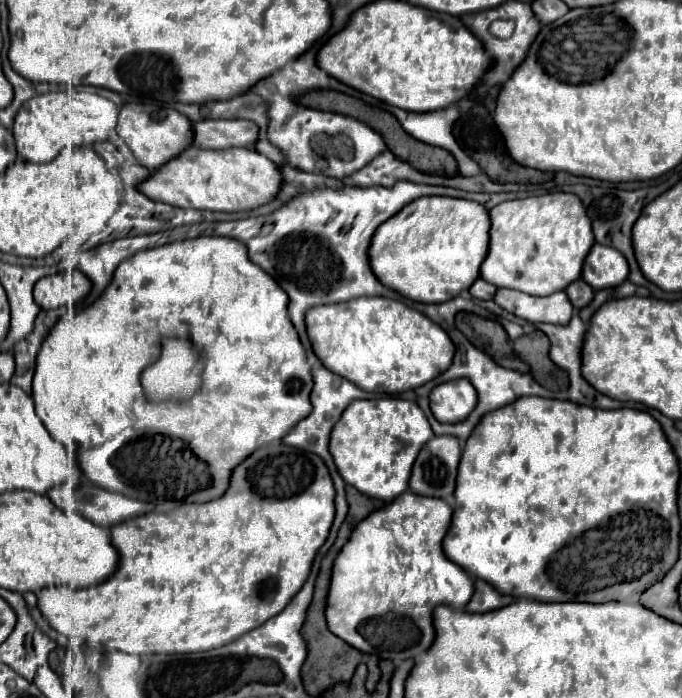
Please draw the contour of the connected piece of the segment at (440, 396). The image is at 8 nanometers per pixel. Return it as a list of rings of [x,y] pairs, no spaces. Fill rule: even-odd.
[[[467,379],[437,385],[431,395],[431,411],[441,423],[461,423],[475,409],[475,387]]]

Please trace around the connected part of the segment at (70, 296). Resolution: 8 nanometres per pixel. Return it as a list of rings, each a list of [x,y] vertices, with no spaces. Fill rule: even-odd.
[[[61,271],[35,283],[33,295],[41,309],[59,309],[87,297],[91,281],[81,271]]]

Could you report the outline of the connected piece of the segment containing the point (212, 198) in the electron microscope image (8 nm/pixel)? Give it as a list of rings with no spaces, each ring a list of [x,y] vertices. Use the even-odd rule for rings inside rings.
[[[189,147],[179,157],[171,159],[165,167],[157,169],[139,191],[161,203],[201,203],[201,205],[175,205],[207,211],[249,211],[257,209],[263,203],[269,203],[283,187],[283,175],[279,167],[259,151],[251,149],[229,149],[229,151],[203,151]]]

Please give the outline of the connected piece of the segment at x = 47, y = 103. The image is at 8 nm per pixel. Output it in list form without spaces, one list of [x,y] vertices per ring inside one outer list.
[[[69,91],[35,95],[33,99],[23,103],[23,107],[15,117],[13,133],[19,157],[31,163],[47,163],[53,161],[65,147],[83,147],[109,141],[115,137],[117,117],[119,107],[95,93],[93,99],[89,99],[83,93],[73,95]]]

